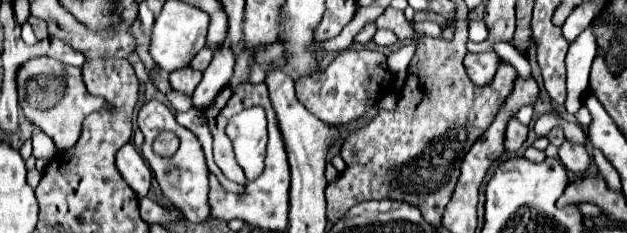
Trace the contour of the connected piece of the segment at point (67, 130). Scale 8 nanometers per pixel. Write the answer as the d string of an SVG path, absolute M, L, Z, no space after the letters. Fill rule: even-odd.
M47 56L29 60L17 70L17 92L19 92L19 106L23 108L27 120L31 120L37 128L41 128L47 136L55 140L57 152L65 152L73 148L75 142L79 140L83 120L91 112L105 106L101 98L91 96L87 92L81 78L81 68L65 66L65 64L55 66L55 60ZM67 70L70 70L69 76Z

